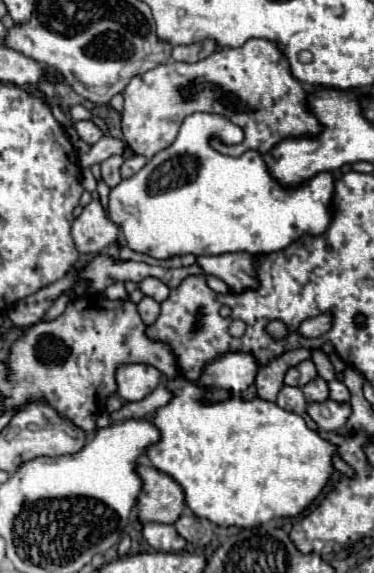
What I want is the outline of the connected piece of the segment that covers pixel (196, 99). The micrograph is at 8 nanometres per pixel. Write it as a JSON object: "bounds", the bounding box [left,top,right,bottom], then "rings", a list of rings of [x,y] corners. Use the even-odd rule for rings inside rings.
{"bounds":[121,38,323,160],"rings":[[[251,38],[241,48],[223,48],[213,52],[211,56],[191,64],[191,62],[169,62],[161,64],[141,76],[133,76],[133,80],[125,86],[123,92],[125,108],[121,114],[121,130],[125,144],[131,148],[133,154],[141,154],[147,160],[153,158],[157,152],[169,148],[173,140],[177,138],[181,122],[191,116],[193,112],[209,112],[225,116],[229,122],[237,124],[245,140],[241,144],[225,144],[221,138],[211,138],[211,146],[227,156],[241,156],[247,150],[255,150],[259,154],[269,152],[269,148],[277,146],[281,140],[287,140],[289,136],[319,136],[323,124],[313,116],[307,100],[307,92],[301,86],[301,82],[291,74],[291,66],[283,50],[277,42],[265,40],[265,38]]]}

